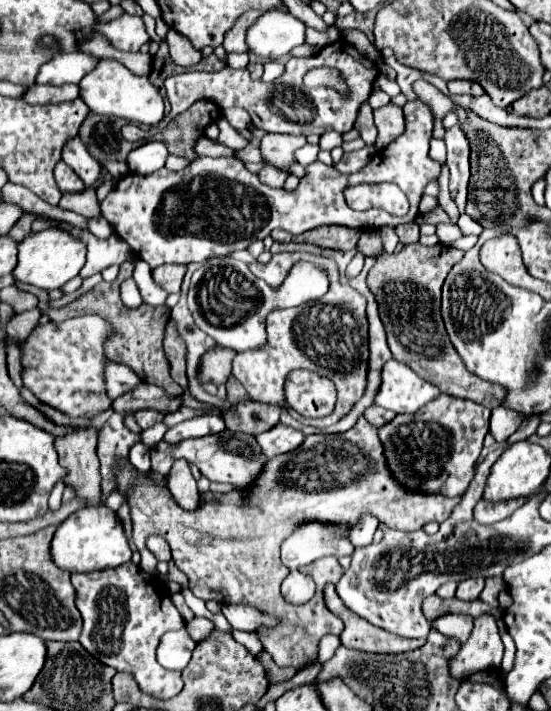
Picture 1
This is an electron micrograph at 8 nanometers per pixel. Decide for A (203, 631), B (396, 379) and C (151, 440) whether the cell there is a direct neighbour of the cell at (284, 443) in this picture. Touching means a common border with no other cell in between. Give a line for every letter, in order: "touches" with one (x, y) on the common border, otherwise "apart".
A: apart
B: apart
C: apart

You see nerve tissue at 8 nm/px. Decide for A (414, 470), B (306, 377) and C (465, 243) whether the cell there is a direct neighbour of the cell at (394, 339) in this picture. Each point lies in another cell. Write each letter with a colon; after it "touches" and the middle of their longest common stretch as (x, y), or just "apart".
A: touches (469, 399)
B: apart
C: touches (454, 248)

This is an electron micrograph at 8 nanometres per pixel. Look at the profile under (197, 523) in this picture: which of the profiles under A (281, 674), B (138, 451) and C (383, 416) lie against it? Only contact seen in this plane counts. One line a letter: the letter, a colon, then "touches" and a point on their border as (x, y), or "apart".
A: touches (277, 663)
B: touches (135, 468)
C: touches (369, 422)

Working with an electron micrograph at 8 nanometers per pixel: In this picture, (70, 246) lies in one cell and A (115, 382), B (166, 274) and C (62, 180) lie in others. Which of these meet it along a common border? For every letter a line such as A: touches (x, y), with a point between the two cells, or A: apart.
A: apart
B: apart
C: apart

